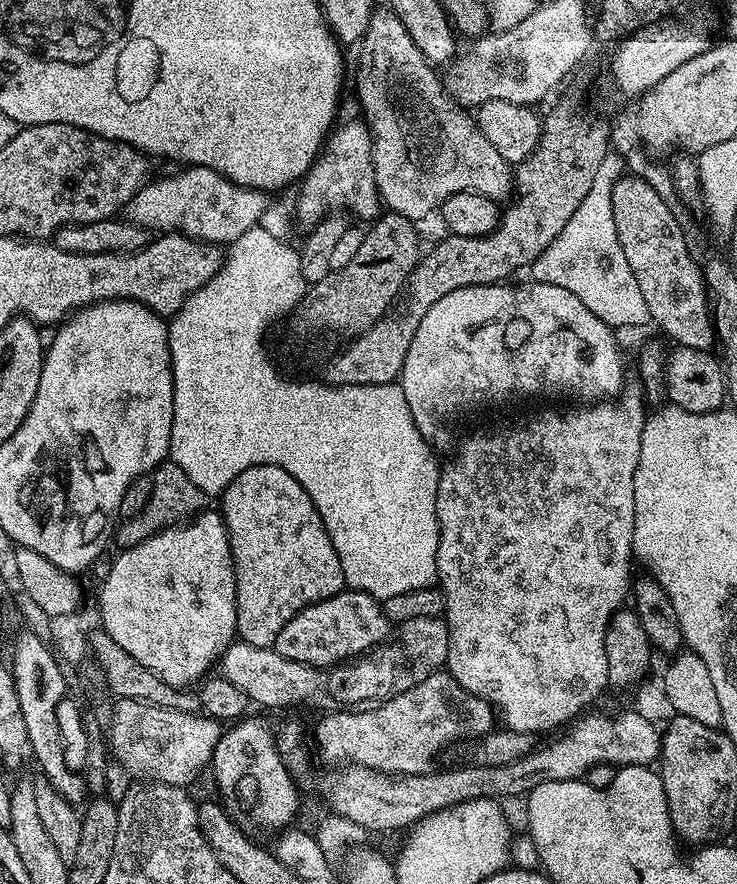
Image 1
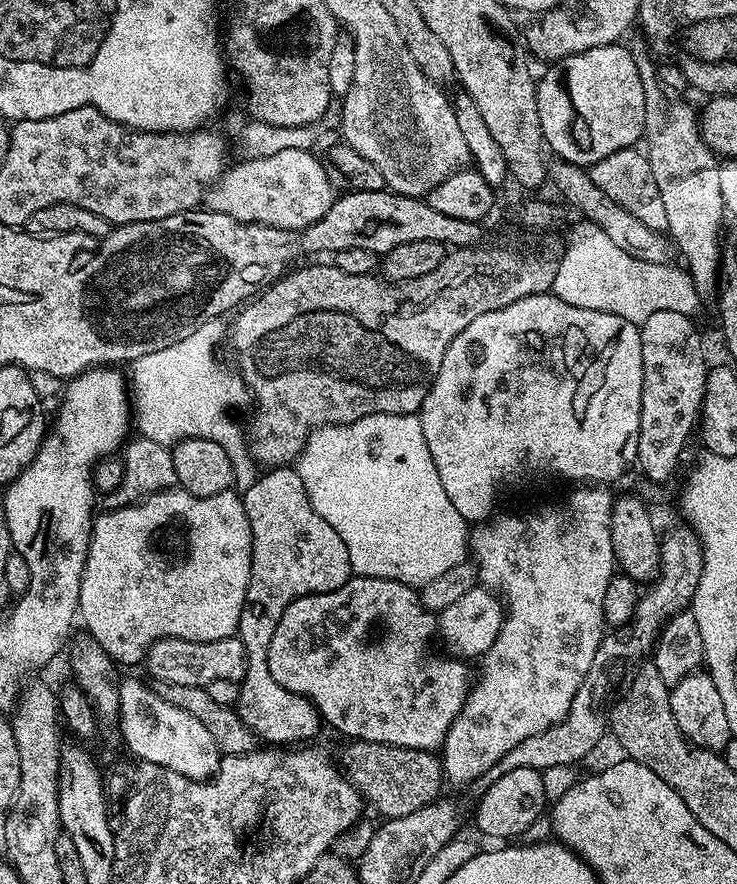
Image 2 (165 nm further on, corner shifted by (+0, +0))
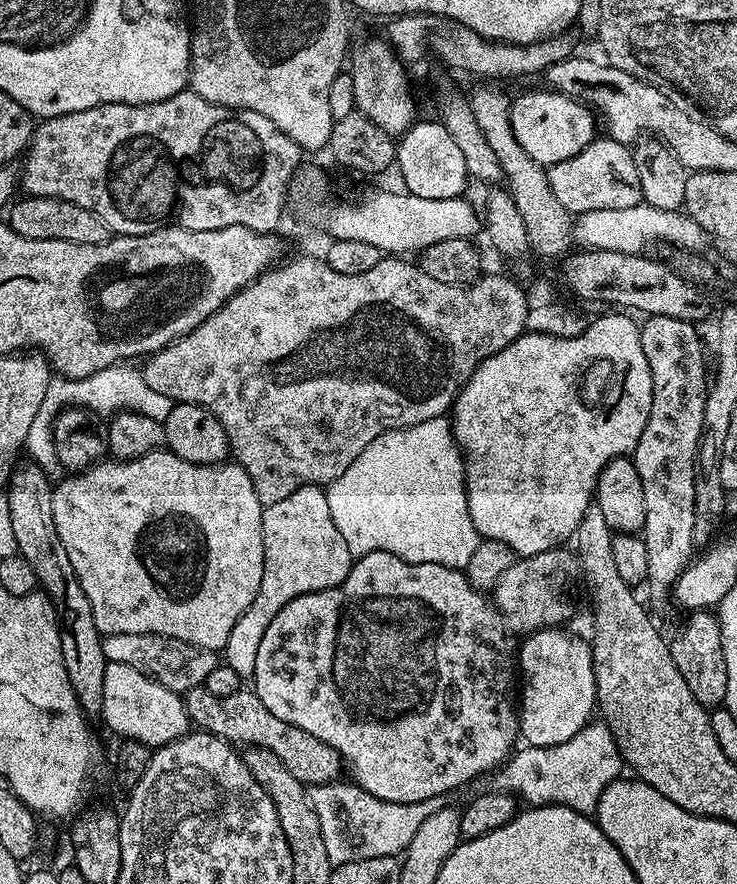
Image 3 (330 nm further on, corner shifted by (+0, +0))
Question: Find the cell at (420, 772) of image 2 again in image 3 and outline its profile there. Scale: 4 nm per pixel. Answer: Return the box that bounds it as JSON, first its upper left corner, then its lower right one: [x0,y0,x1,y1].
[182,686,342,786]

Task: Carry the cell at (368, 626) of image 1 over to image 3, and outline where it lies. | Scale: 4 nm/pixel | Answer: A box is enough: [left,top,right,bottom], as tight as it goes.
[250,552,518,802]

